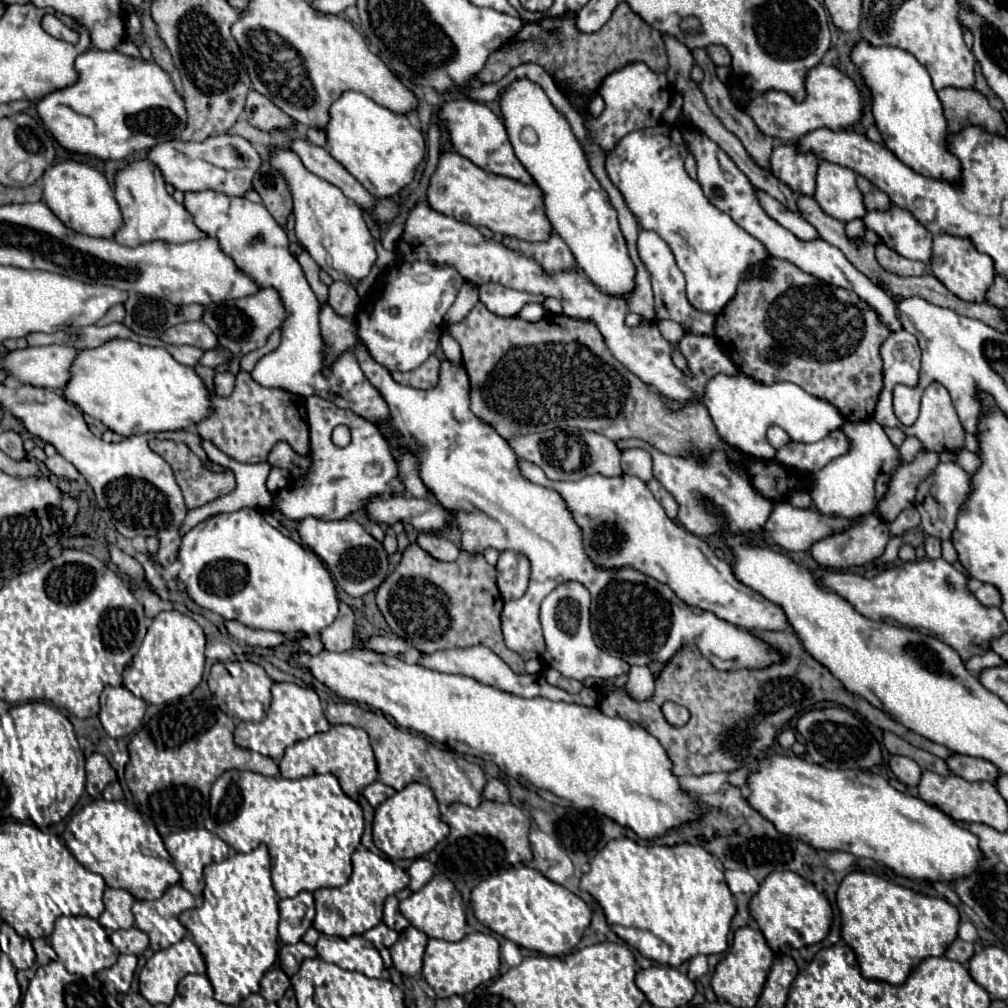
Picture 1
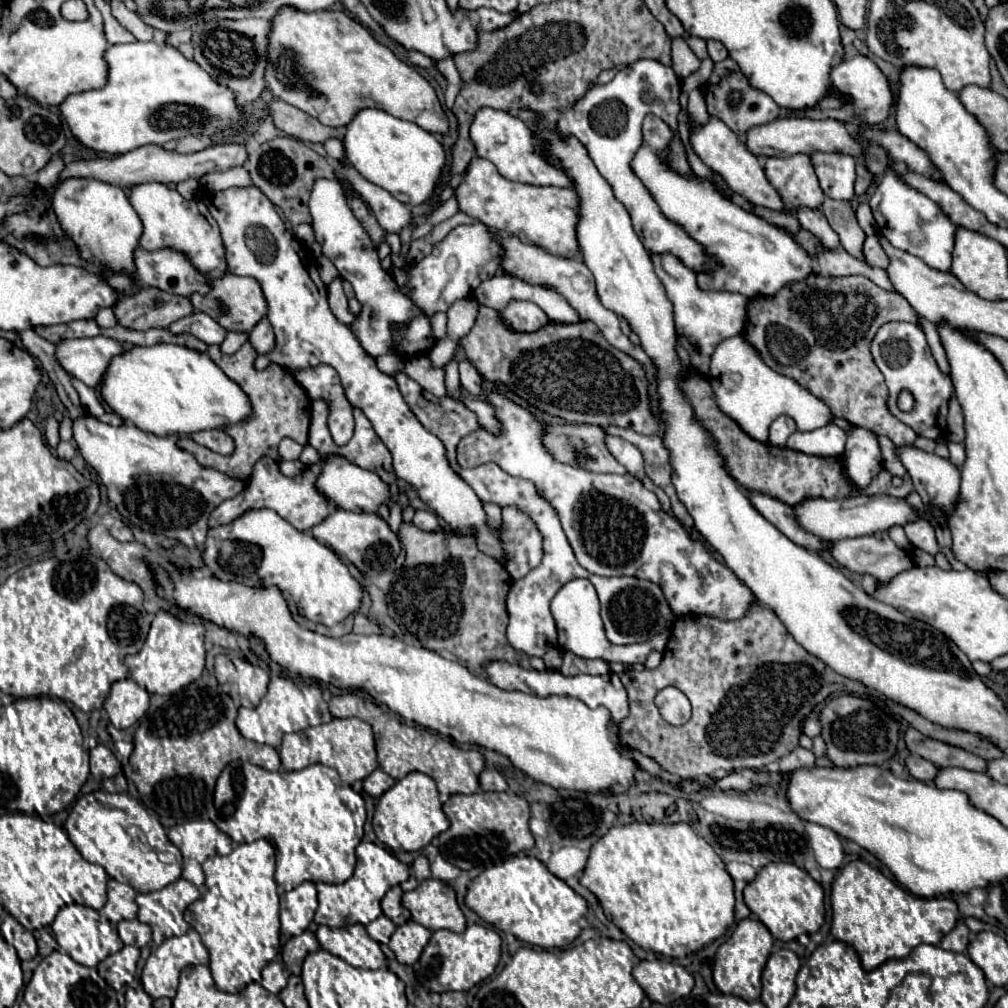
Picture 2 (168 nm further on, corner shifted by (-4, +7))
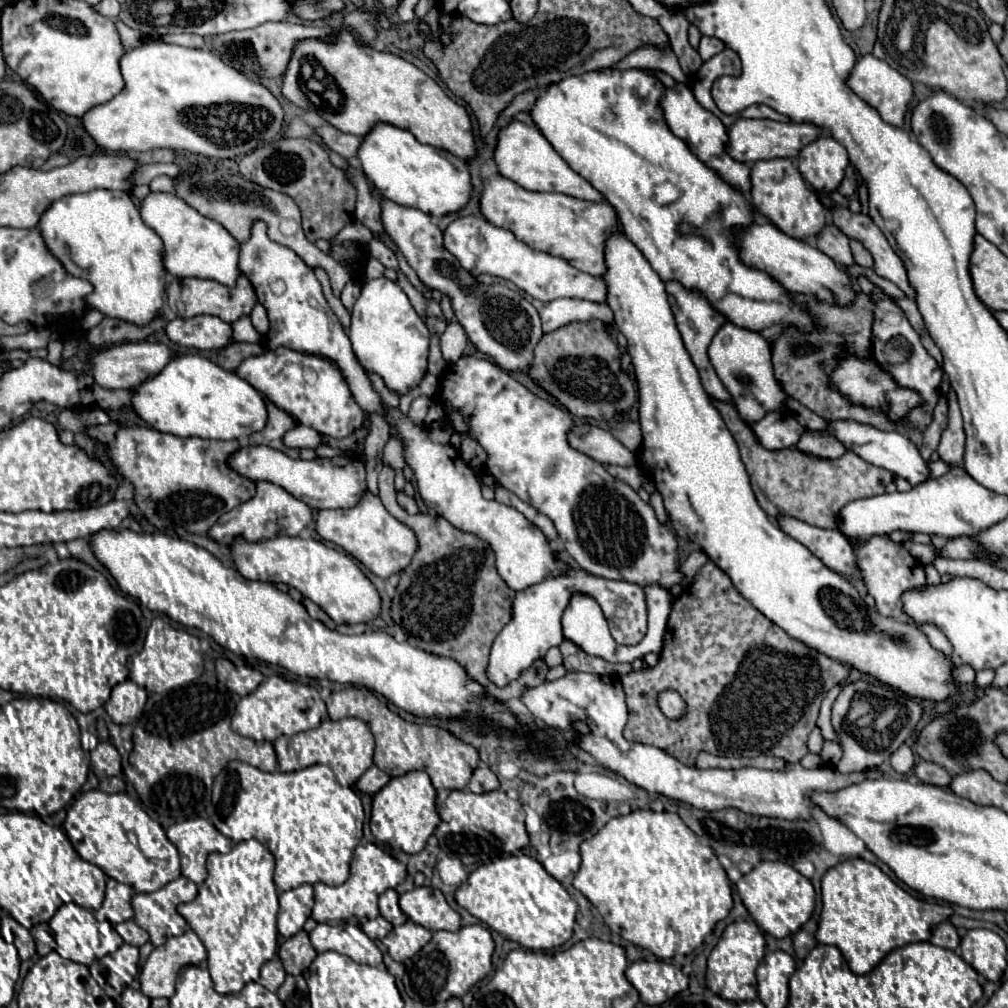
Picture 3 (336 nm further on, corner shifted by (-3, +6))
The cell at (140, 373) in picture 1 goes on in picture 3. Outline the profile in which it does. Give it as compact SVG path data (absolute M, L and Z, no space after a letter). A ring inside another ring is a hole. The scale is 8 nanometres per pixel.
M198 354L176 356L160 374L138 386L134 410L152 428L182 438L244 440L268 422L266 400L250 382Z

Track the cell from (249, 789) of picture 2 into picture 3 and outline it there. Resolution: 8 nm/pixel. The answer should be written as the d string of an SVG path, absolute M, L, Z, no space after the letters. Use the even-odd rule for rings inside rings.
M230 762L214 780L214 790L212 790L212 804L216 806L216 812L218 812L218 818L230 828L230 834L228 838L232 842L240 842L244 838L256 838L262 846L266 846L274 860L276 860L276 872L274 872L274 884L280 892L284 890L292 890L300 884L316 884L316 882L324 882L328 886L340 886L346 882L346 878L350 876L350 858L354 854L354 848L358 846L358 842L362 840L362 824L364 824L364 810L362 810L362 802L358 798L358 794L352 790L352 788L342 788L334 776L334 772L328 768L328 766L322 766L322 764L314 764L314 766L308 766L304 770L298 770L298 772L262 772L246 762Z

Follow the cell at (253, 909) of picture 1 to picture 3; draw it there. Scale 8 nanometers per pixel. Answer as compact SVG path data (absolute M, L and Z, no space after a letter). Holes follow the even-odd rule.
M244 840L228 854L210 854L206 868L208 876L198 888L198 896L178 906L178 912L206 942L214 990L236 994L244 984L260 978L262 964L274 958L278 950L279 894L272 880L274 856L258 840Z

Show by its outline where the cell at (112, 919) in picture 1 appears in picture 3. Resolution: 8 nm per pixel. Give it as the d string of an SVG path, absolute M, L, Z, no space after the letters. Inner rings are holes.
M108 878L105 898L102 906L95 912L95 918L100 922L107 920L113 925L132 919L134 910L130 906L130 900L132 888Z

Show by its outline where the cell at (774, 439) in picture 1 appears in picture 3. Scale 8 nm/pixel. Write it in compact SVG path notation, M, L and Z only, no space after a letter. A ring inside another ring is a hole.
M768 412L752 424L752 430L762 446L768 450L782 450L796 446L806 432L790 412Z

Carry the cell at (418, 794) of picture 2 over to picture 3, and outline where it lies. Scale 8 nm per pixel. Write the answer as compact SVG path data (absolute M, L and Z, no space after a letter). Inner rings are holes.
M424 770L392 778L372 800L370 830L378 842L394 842L406 854L418 854L428 836L436 830L440 816L436 812L436 790Z

